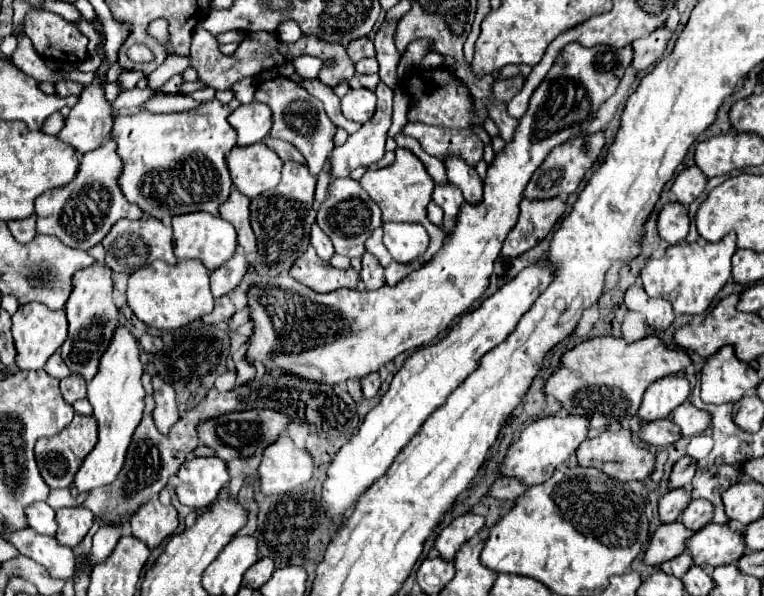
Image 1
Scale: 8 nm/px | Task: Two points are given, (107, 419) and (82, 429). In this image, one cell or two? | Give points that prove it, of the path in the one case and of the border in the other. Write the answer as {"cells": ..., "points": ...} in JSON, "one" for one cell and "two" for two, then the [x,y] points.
{"cells":"two","points":[[73,487],[75,474],[88,456],[88,453],[94,449],[97,443],[97,421],[93,416]]}

